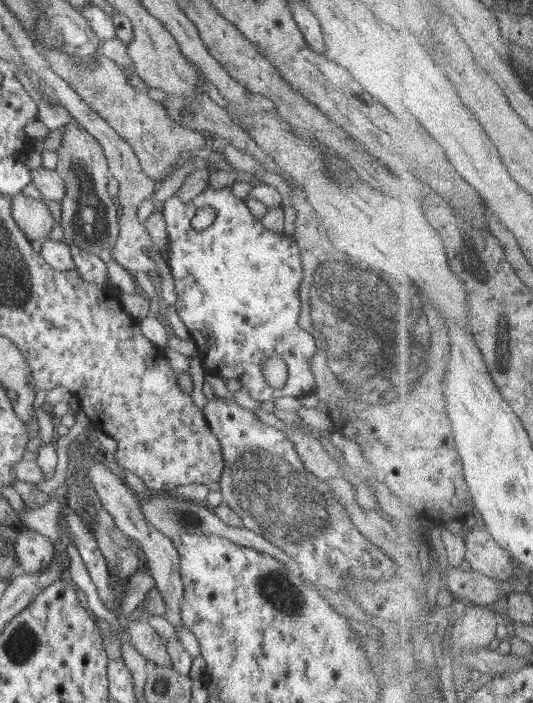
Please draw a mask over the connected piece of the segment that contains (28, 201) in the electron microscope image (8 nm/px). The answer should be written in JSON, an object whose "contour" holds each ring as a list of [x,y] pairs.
{"contour":[[[22,193],[12,195],[12,198],[12,218],[28,241],[48,238],[56,222],[46,203]]]}

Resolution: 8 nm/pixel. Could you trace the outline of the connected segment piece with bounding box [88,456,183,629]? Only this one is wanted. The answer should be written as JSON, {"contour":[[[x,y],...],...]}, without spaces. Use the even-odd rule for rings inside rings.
{"contour":[[[95,456],[93,459],[92,465],[88,465],[88,475],[95,485],[95,491],[104,510],[112,516],[115,526],[122,530],[126,536],[136,540],[145,552],[155,588],[165,600],[166,613],[163,617],[168,621],[170,629],[183,625],[183,619],[181,618],[183,585],[179,573],[179,556],[172,539],[146,522],[146,517],[142,513],[142,507],[140,507],[138,497],[135,496],[135,491],[131,489],[124,479],[112,473],[100,460],[96,460]]]}

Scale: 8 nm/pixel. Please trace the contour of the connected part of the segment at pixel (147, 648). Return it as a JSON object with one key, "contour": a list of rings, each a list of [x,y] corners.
{"contour":[[[145,619],[131,622],[127,632],[132,647],[136,648],[146,661],[150,660],[156,665],[166,667],[172,665],[165,642],[160,639],[158,632],[154,631]]]}

